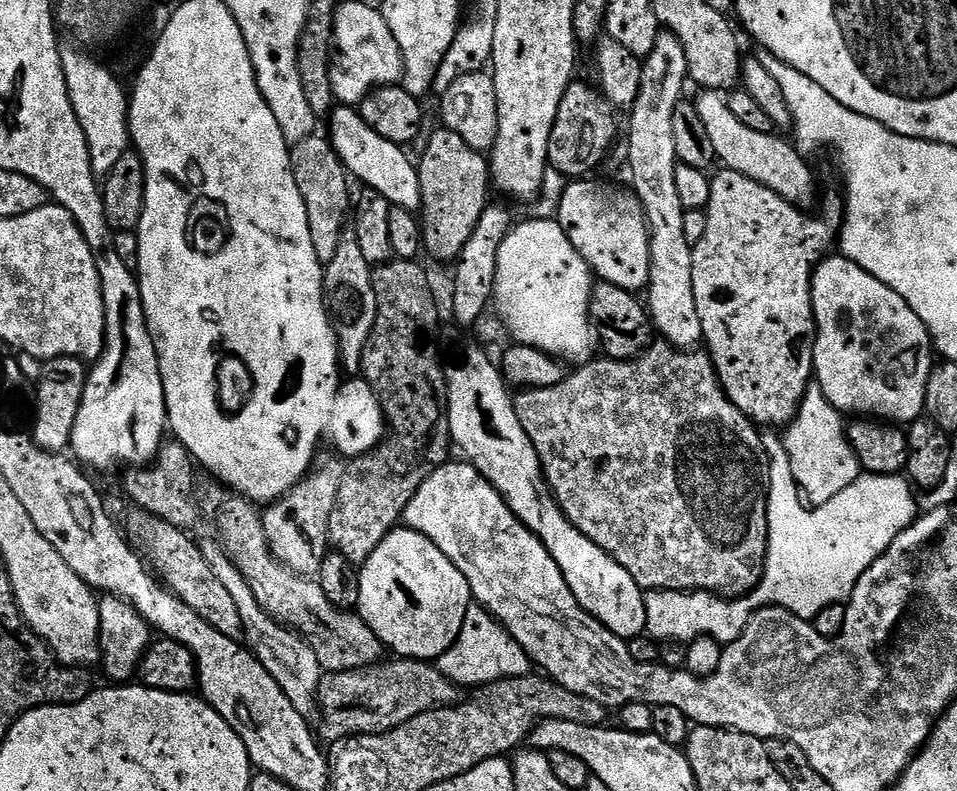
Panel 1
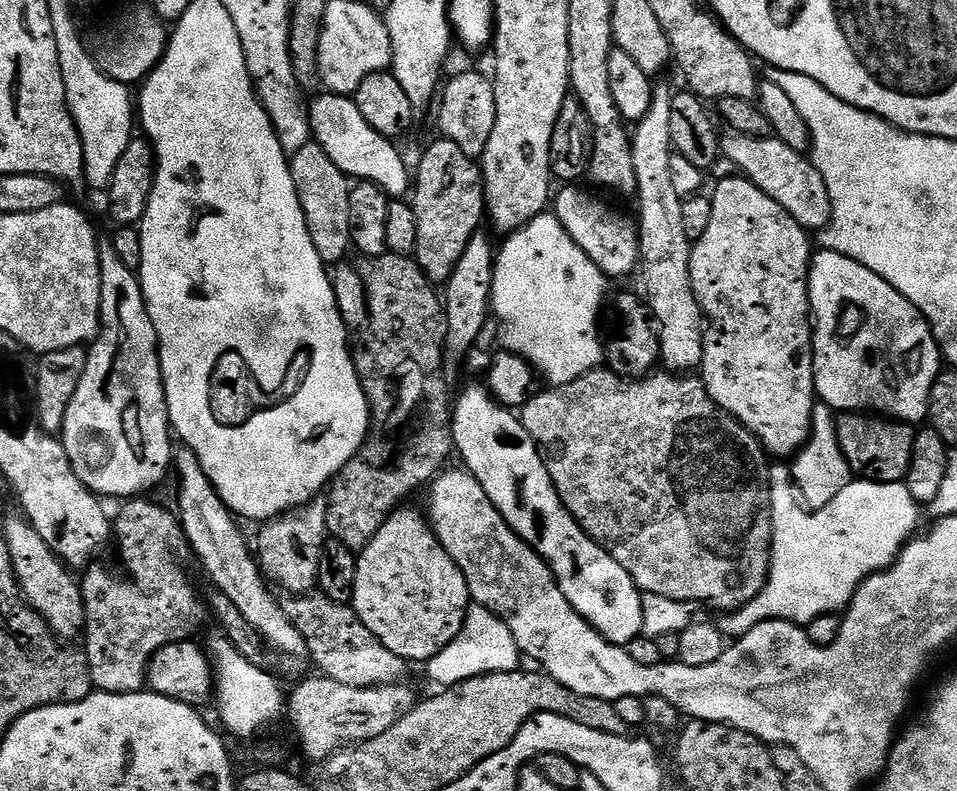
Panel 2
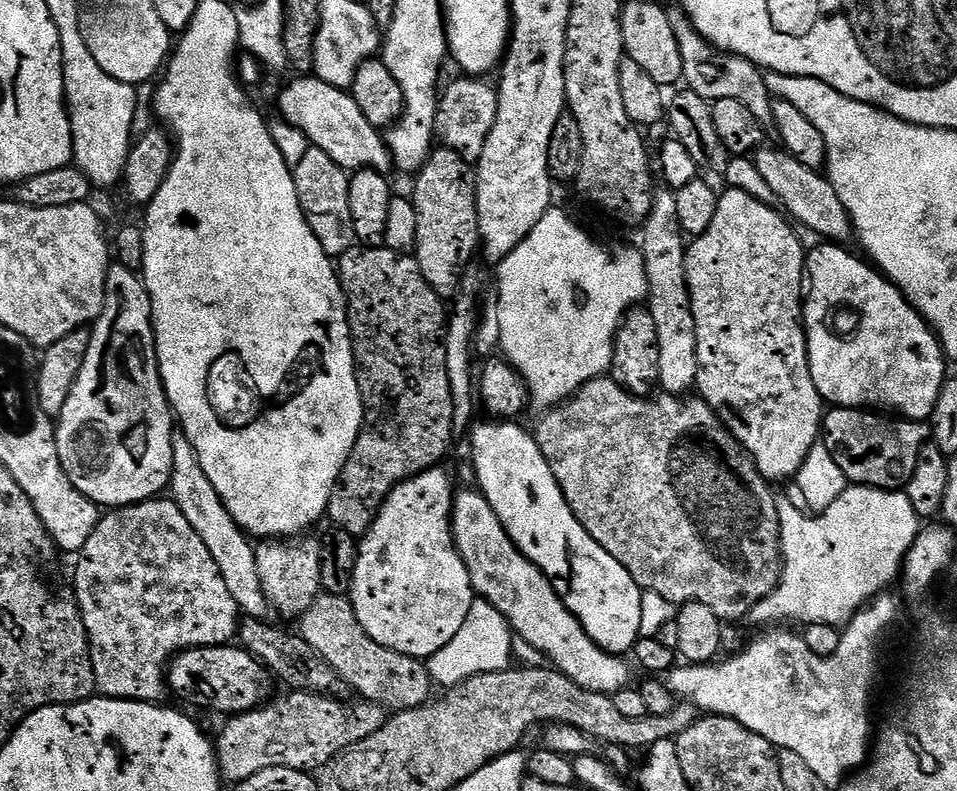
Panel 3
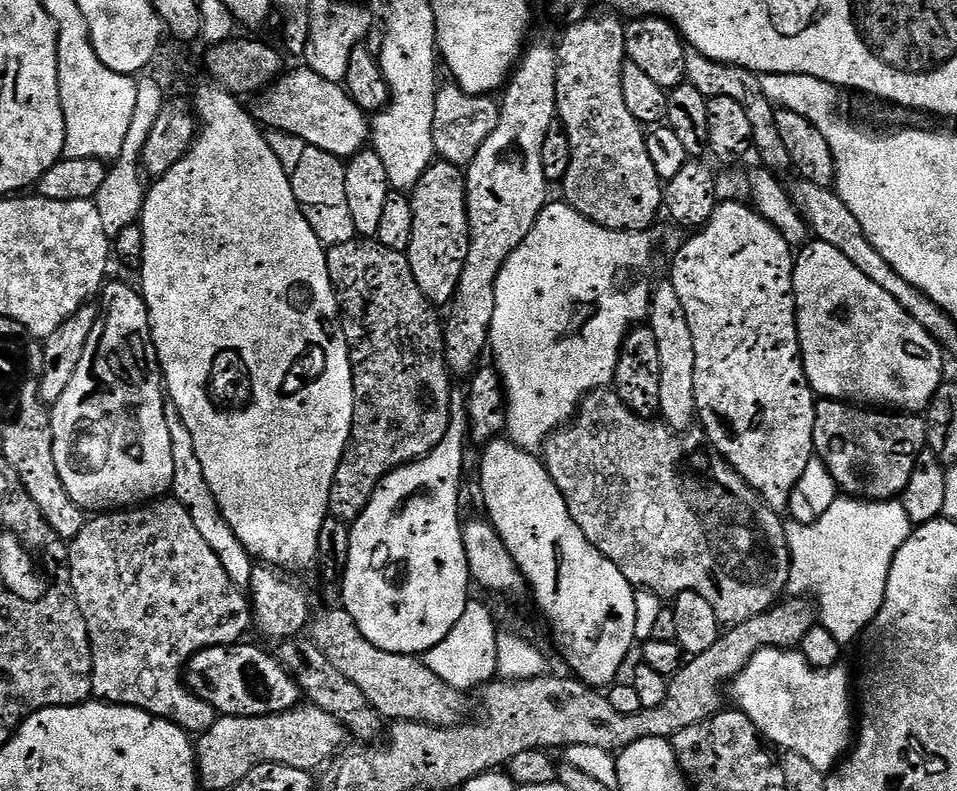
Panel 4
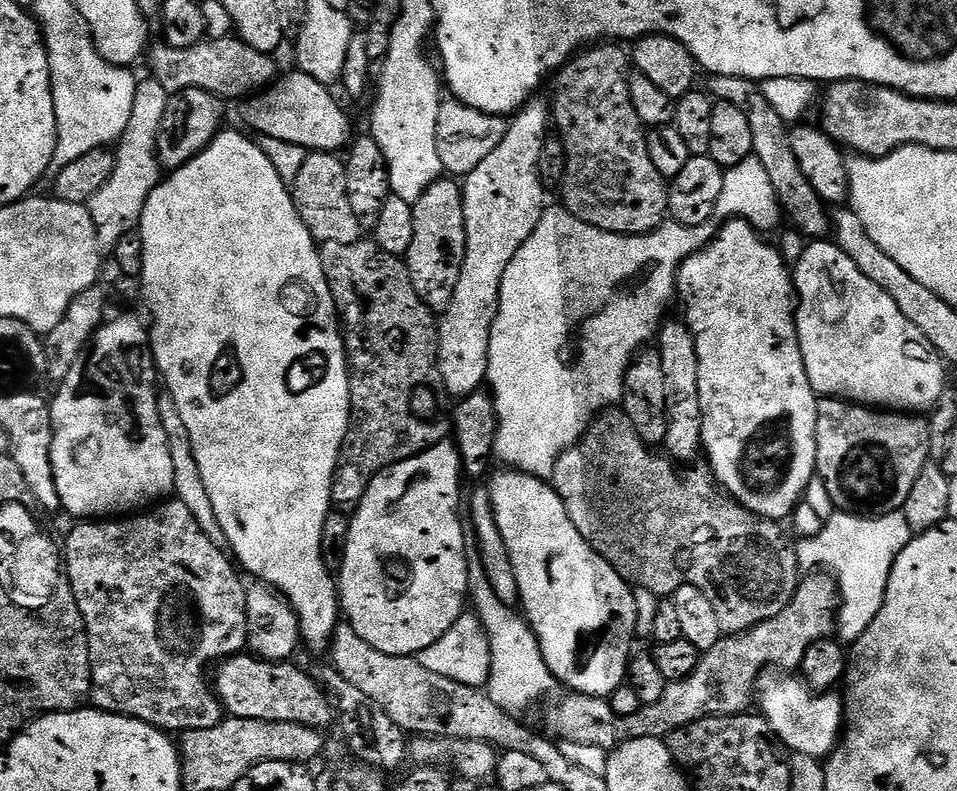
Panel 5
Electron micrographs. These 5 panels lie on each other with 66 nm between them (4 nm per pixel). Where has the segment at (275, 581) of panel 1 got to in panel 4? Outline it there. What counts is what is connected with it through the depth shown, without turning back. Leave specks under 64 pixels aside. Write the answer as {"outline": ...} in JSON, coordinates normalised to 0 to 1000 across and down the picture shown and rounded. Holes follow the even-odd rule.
{"outline":[[[358,766],[336,775],[331,784],[329,780],[324,789],[324,807],[332,822],[345,832],[349,847],[353,847],[353,852],[362,852],[362,857],[366,857],[366,862],[382,877],[385,891],[395,898],[402,912],[427,910],[455,920],[474,920],[490,909],[490,881],[484,874],[458,857],[439,829],[395,822],[395,817],[391,817],[391,812],[383,809],[378,796],[374,796],[370,781],[366,781]]]}

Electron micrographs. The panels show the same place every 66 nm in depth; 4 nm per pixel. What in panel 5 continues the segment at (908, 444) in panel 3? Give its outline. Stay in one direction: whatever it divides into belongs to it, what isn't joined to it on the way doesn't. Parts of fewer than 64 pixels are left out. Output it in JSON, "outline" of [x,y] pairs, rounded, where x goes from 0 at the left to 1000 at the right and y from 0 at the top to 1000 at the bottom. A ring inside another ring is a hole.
{"outline":[[[873,503],[853,507],[853,602],[866,621],[871,642],[879,649],[920,654],[941,646],[959,599],[963,599],[974,575],[974,539],[960,525],[916,518]]]}

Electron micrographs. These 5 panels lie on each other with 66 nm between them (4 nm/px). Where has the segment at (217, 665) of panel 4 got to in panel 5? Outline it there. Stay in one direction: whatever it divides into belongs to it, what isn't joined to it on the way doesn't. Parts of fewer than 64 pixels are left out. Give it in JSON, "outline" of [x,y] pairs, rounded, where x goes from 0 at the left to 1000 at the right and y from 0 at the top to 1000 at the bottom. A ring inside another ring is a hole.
{"outline":[[[248,827],[239,829],[225,846],[224,874],[234,893],[234,899],[242,908],[261,908],[274,913],[307,913],[316,918],[324,918],[335,923],[342,922],[342,915],[352,909],[353,901],[349,894],[349,886],[335,865],[321,848],[308,845],[305,837],[289,837],[286,834],[274,834],[262,827]]]}

